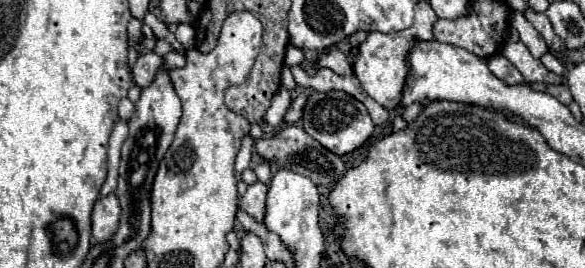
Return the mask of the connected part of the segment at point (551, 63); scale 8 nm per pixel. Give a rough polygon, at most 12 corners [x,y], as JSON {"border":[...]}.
{"border":[[550,52],[542,56],[544,64],[550,72],[562,74],[562,62],[554,58]]}

